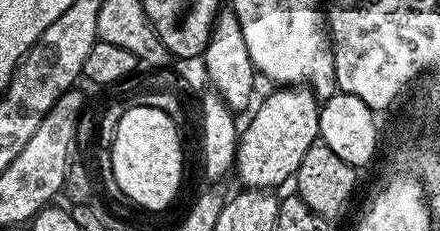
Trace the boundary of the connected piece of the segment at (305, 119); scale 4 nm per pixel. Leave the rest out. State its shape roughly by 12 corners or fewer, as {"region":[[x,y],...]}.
{"region":[[307,86],[272,89],[241,130],[234,175],[248,189],[295,176],[320,139]]}

